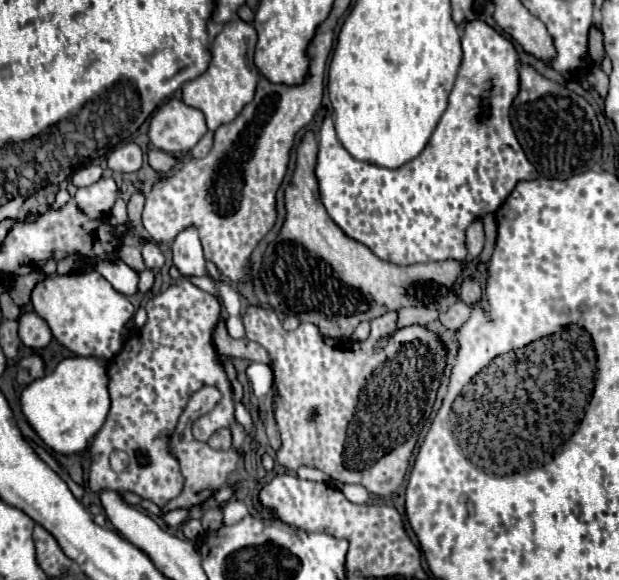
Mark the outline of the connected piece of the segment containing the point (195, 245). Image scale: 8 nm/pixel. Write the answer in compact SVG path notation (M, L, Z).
M186 227L180 231L172 243L174 265L182 271L182 275L204 275L206 259L202 253L202 245L198 239L198 231L194 227Z

